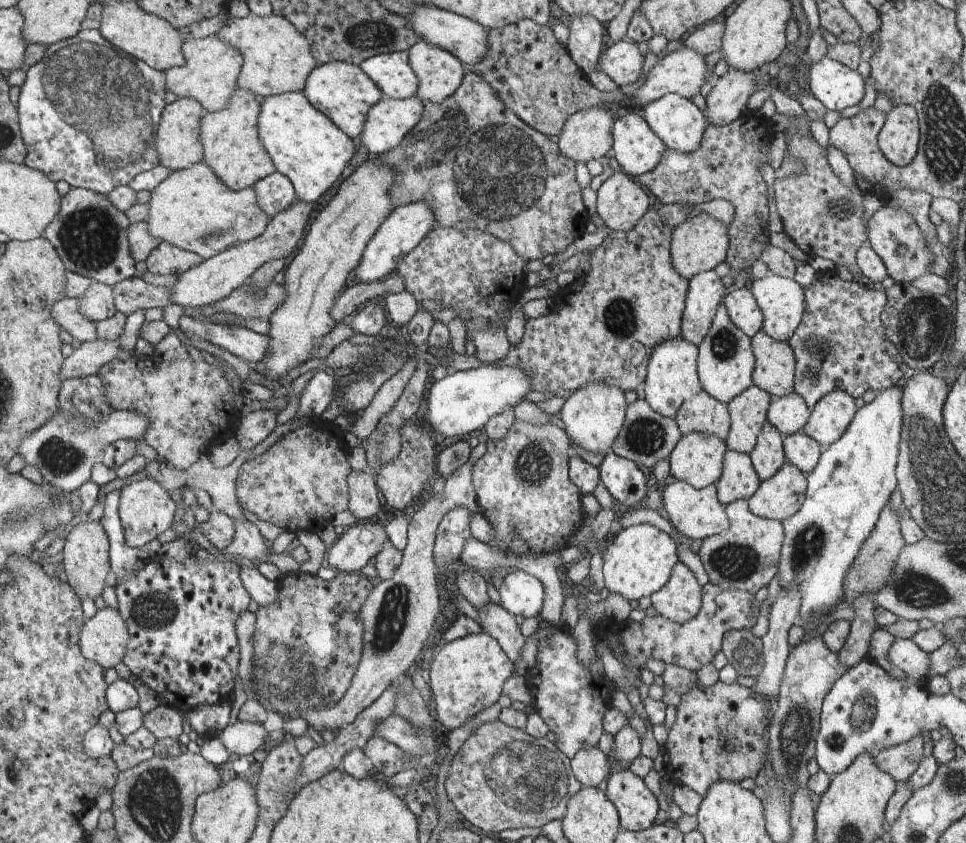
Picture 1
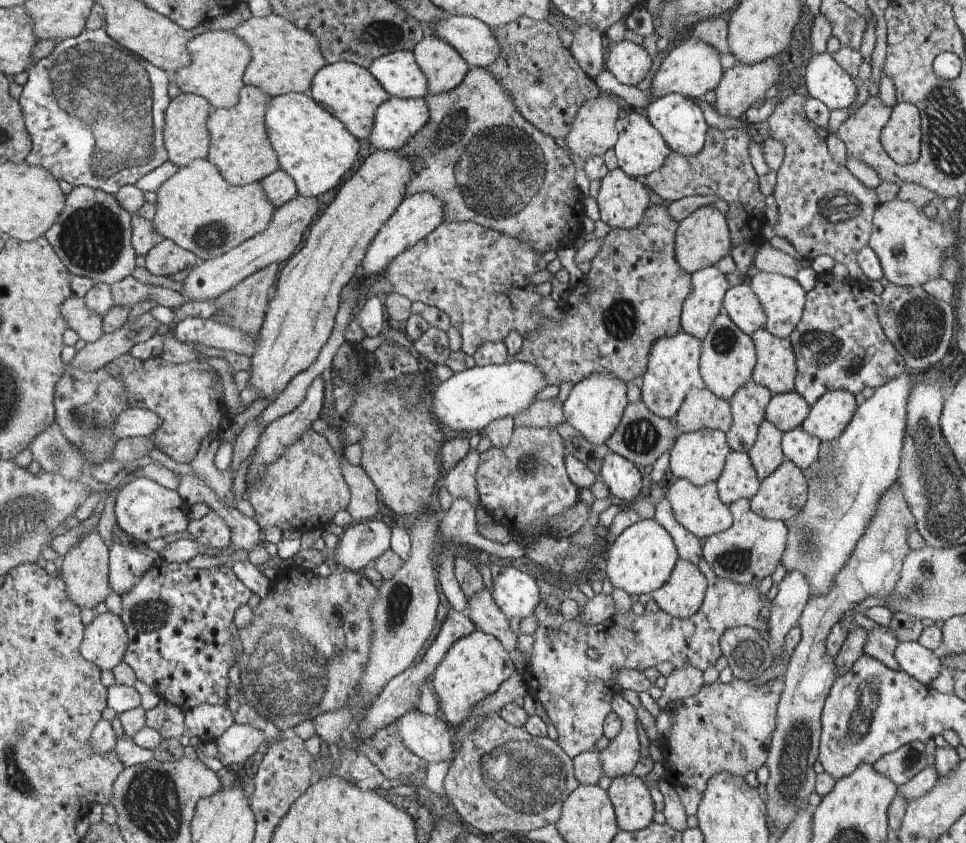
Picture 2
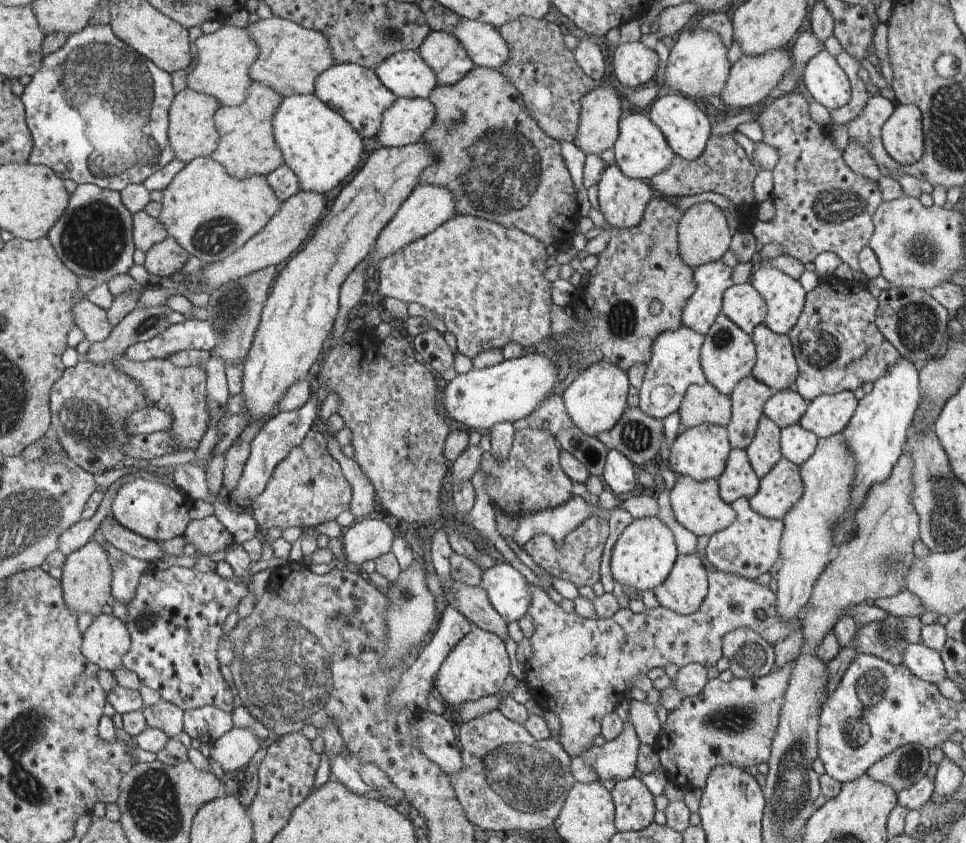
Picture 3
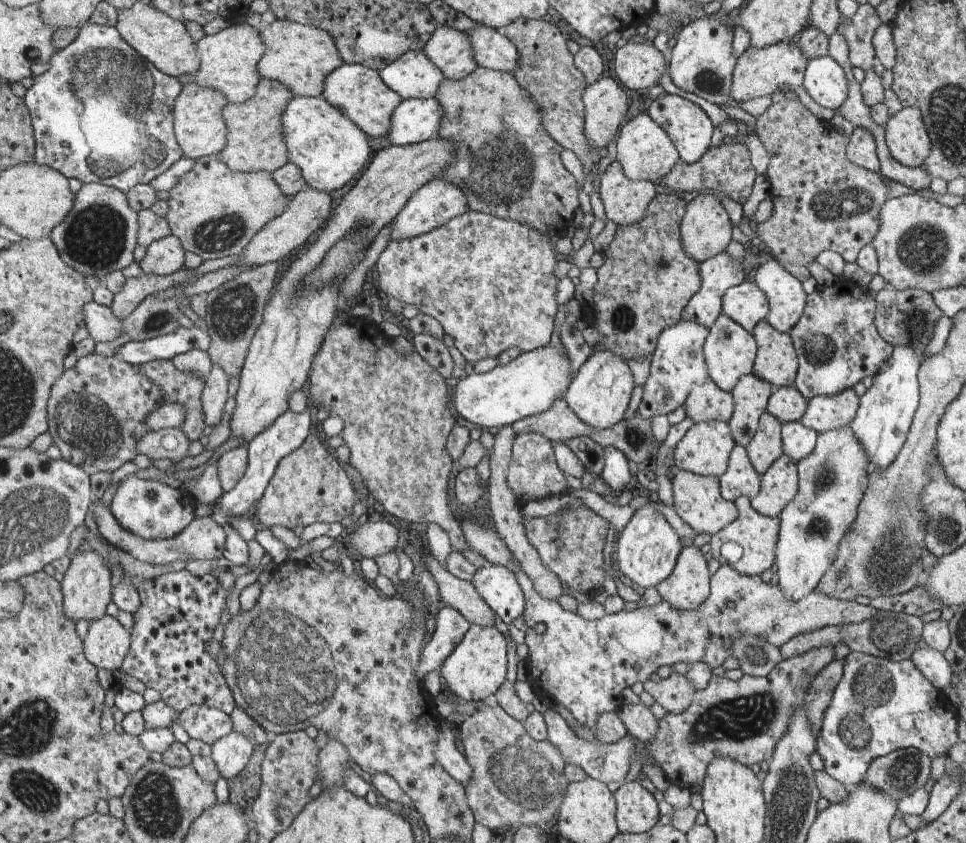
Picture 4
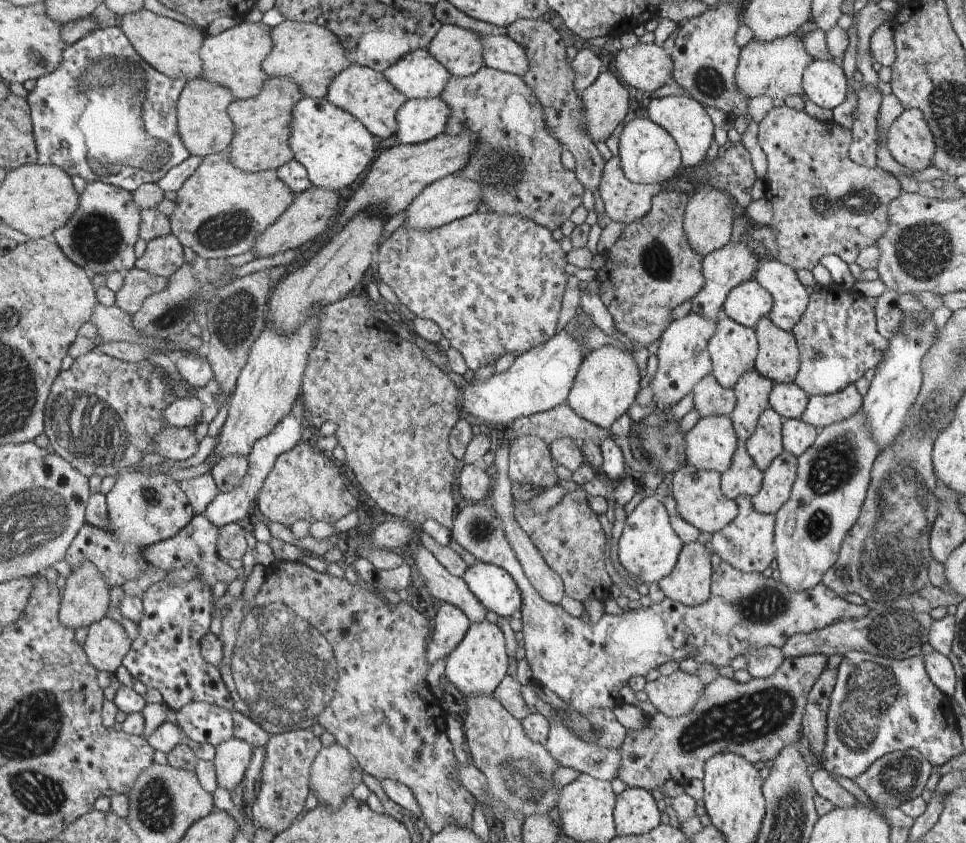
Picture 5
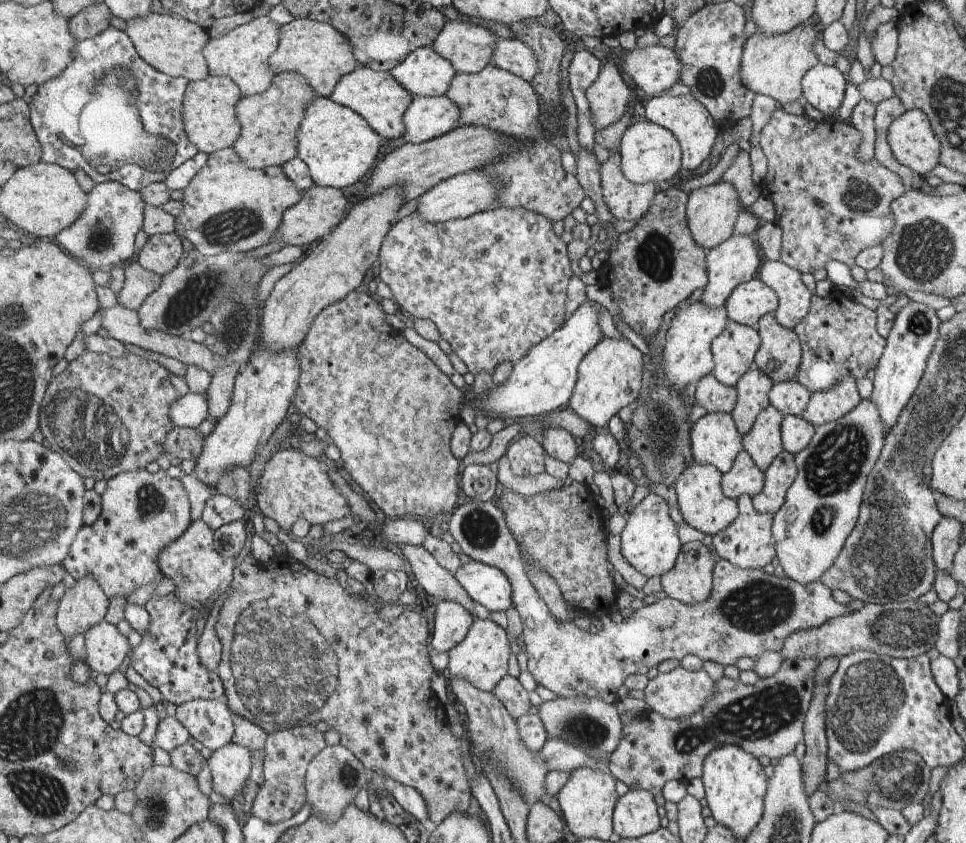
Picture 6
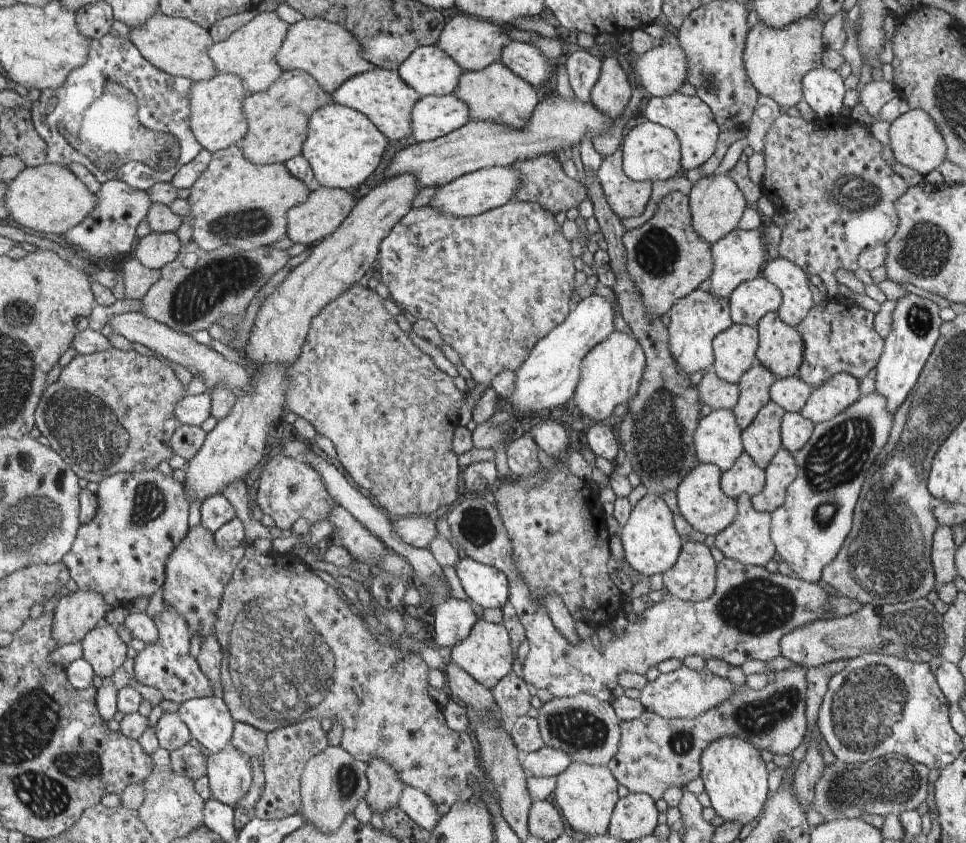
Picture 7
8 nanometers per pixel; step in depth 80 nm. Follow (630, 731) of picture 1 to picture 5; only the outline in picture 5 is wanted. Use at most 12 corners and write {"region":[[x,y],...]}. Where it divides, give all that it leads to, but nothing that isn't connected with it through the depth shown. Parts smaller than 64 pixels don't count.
{"region":[[553,718],[543,746],[558,767],[615,778],[617,749],[587,744]]}

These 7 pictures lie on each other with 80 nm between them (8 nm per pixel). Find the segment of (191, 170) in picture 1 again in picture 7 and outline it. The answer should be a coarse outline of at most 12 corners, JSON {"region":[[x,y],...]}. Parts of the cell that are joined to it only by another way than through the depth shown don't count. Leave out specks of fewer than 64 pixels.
{"region":[[214,151],[182,221],[204,251],[286,235],[311,192],[284,163]]}

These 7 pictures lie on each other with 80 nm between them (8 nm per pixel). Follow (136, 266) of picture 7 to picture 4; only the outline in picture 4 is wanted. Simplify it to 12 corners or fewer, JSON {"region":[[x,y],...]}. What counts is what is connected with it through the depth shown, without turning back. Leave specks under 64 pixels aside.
{"region":[[191,271],[125,277],[109,307],[123,321],[147,295],[179,285]]}

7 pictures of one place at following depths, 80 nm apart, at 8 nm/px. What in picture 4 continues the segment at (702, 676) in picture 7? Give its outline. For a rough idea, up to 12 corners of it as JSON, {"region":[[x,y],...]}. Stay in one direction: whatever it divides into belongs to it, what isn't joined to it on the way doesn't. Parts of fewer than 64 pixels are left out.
{"region":[[671,673],[642,687],[666,713],[681,714],[696,688]]}

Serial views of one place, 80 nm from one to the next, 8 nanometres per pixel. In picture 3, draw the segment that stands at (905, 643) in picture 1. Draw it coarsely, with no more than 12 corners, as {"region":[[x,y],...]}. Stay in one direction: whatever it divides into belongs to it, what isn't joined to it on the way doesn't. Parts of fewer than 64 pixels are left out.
{"region":[[908,644],[901,660],[911,674],[939,684],[946,668],[938,651]]}

